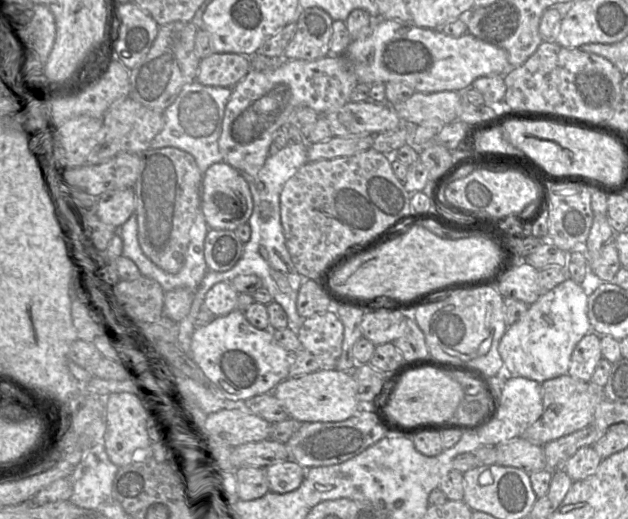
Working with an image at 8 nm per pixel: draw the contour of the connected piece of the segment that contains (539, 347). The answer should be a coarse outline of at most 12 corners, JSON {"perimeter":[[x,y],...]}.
{"perimeter":[[568,278],[507,328],[501,374],[568,374],[591,332],[589,286]]}

